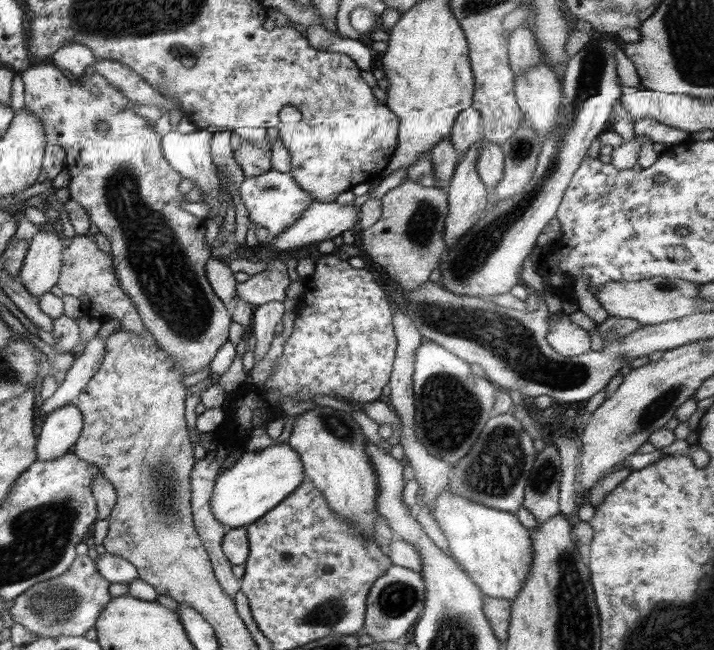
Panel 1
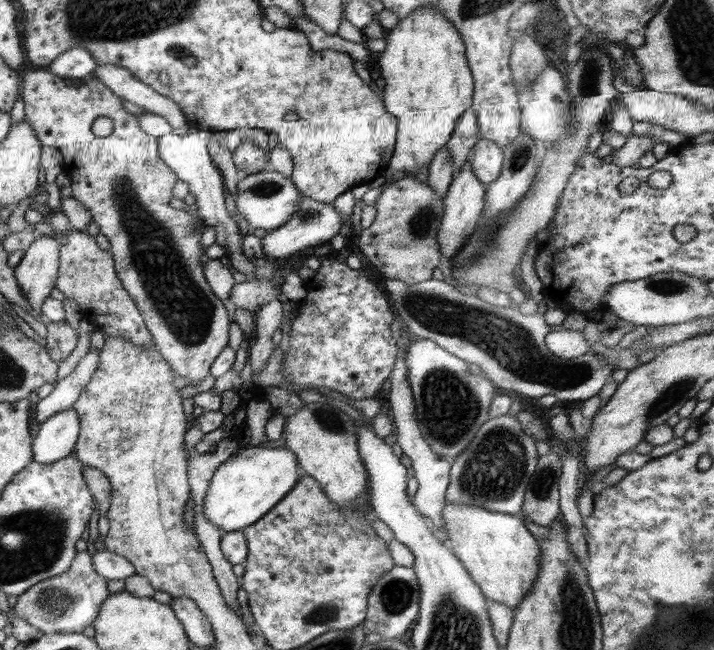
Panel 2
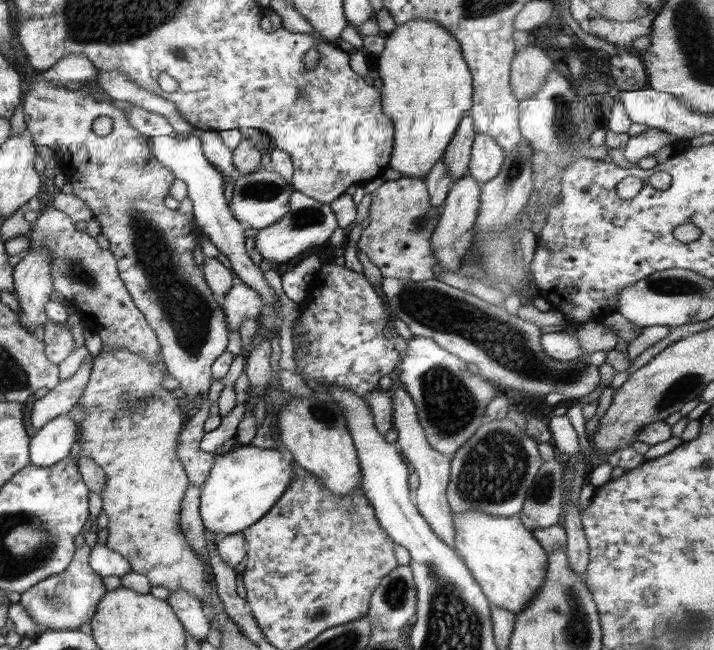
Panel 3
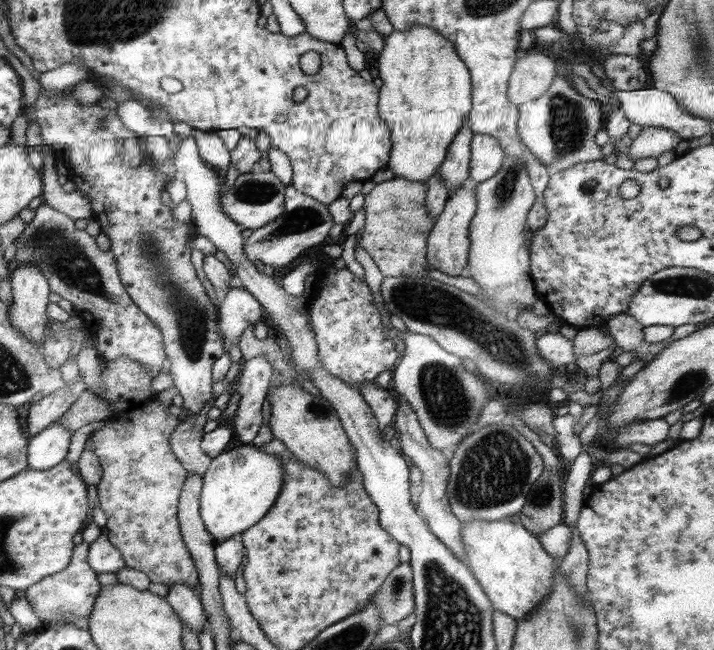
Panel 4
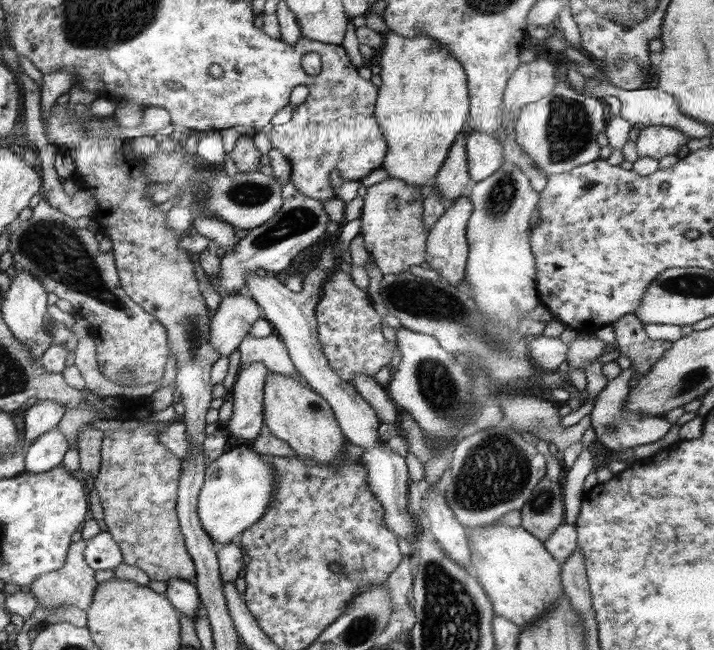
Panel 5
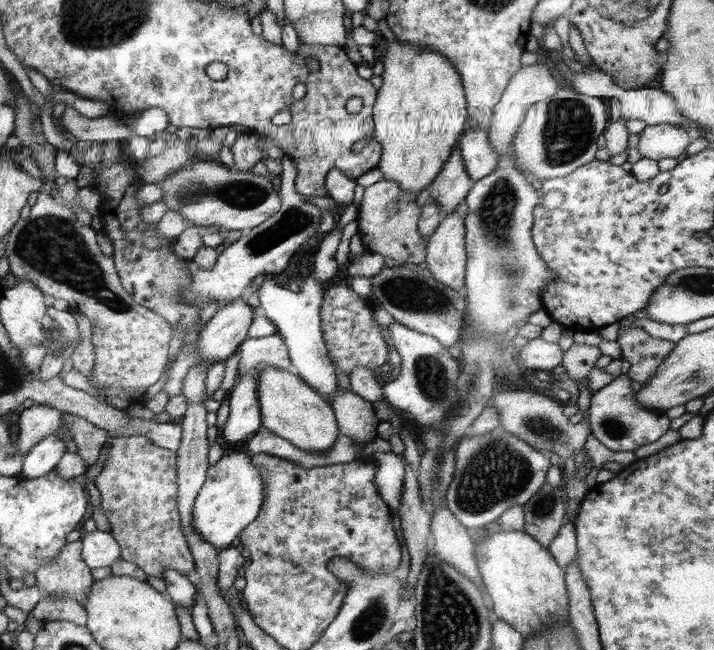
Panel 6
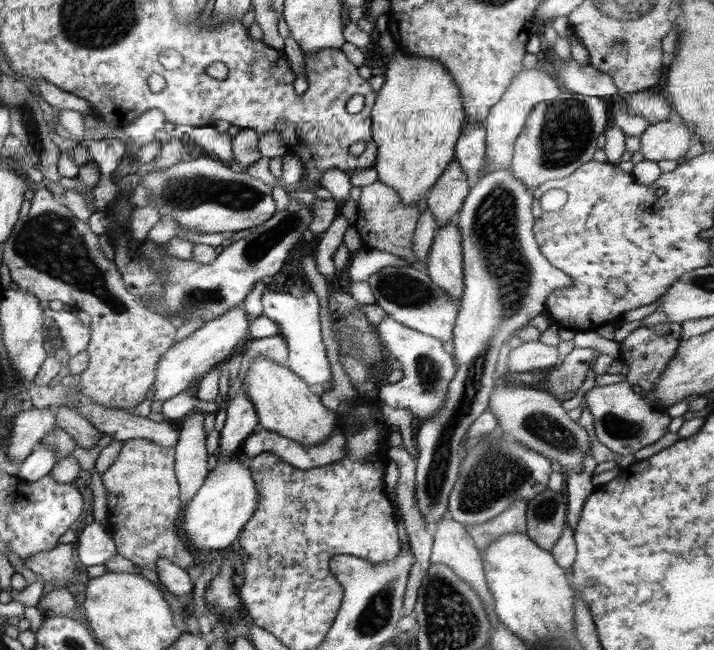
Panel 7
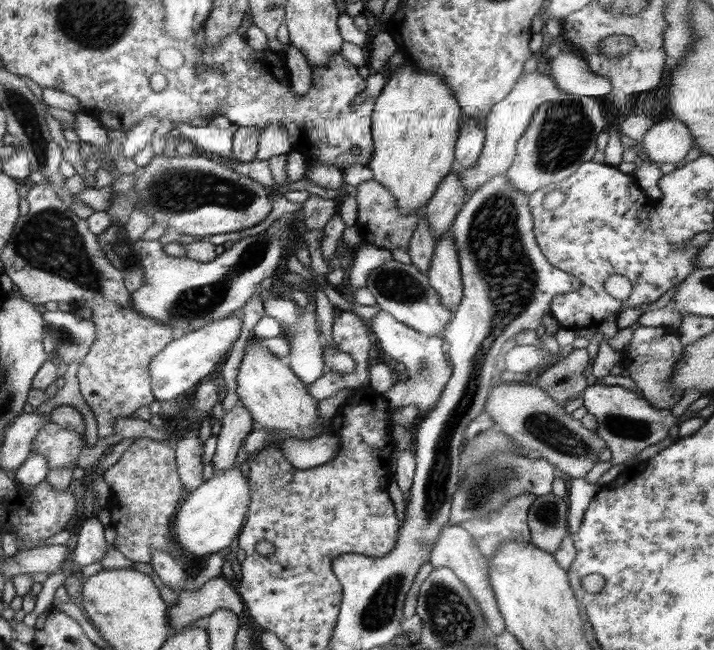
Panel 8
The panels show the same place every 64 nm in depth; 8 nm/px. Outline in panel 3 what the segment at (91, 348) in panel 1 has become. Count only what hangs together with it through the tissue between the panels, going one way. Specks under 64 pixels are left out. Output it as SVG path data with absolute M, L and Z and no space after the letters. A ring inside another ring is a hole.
M88 361L82 363L78 371L69 379L62 379L54 389L40 399L36 399L31 411L32 425L36 430L60 415L67 415L79 403L86 385L89 383L92 367Z

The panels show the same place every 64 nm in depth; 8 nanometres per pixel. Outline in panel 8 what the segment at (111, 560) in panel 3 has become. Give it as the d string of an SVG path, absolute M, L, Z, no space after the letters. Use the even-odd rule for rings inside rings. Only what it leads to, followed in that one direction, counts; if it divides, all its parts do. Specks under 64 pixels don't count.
M97 515L84 521L78 532L77 548L74 550L76 565L82 567L100 563L100 560L106 557L110 545L106 540L104 530Z

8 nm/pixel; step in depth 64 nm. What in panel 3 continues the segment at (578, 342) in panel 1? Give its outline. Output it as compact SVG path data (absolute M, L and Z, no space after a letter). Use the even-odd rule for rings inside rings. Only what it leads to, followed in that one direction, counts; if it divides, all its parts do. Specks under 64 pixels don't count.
M553 329L553 332L543 334L540 341L547 356L563 363L574 362L583 354L576 334L570 335L563 330Z

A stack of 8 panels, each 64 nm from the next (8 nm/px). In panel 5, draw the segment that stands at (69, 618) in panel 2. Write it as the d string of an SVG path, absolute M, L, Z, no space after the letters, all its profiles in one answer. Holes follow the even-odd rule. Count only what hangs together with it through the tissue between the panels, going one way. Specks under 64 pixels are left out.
M80 539L79 542L71 542L64 566L59 570L40 575L31 584L30 593L38 598L37 607L41 607L44 611L58 611L61 607L73 607L88 611L99 584L95 580L96 572L86 563L84 557L86 546L87 542L83 539Z

